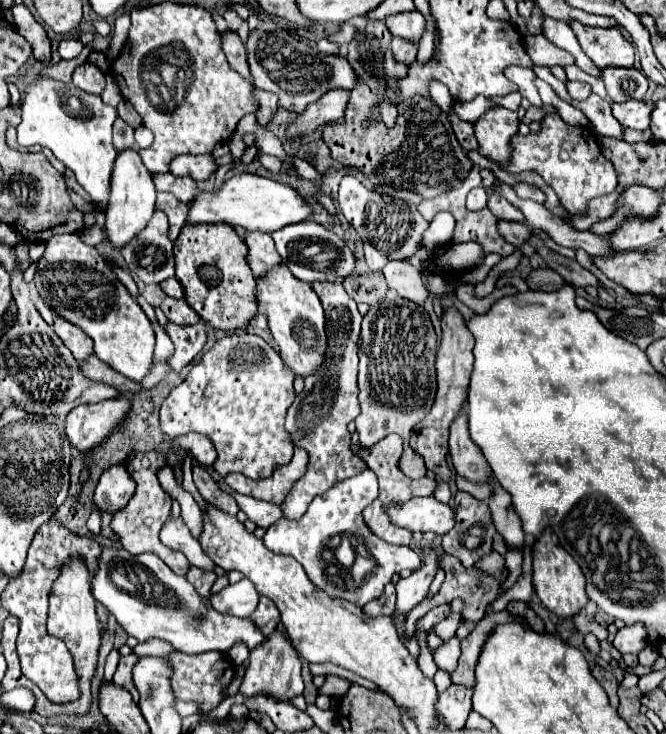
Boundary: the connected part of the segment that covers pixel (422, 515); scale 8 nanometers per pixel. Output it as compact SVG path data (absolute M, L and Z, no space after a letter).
M414 497L400 507L390 507L388 515L398 527L420 533L432 531L436 535L446 535L456 523L454 509L434 497Z

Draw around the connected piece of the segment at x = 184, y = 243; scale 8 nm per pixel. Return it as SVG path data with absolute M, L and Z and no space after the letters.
M186 223L174 243L176 257L176 277L184 285L188 305L214 329L236 331L244 329L248 321L256 315L256 279L246 263L246 243L236 235L236 231L226 223Z

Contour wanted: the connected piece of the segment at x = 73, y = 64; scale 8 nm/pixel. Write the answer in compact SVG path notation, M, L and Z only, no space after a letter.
M86 45L86 47L82 49L82 53L80 53L76 59L72 59L72 61L60 61L58 65L48 65L48 67L42 69L42 75L50 75L52 79L70 83L70 81L72 81L72 73L74 73L74 69L76 69L78 65L82 65L82 63L88 59L90 51L92 51L92 47Z

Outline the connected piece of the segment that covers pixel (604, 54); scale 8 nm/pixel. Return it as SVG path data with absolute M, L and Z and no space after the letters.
M570 21L584 53L598 65L604 67L634 67L634 45L624 39L620 29L594 29L578 21Z

